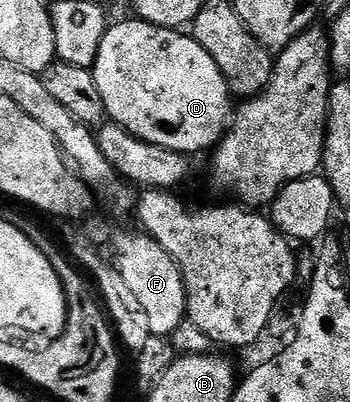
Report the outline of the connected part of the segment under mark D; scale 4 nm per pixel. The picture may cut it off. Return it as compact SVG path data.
M131 20L109 25L98 50L96 63L91 71L102 95L105 115L115 125L129 130L135 138L146 140L158 148L172 150L175 154L195 156L203 150L211 151L220 145L234 118L234 95L222 76L218 64L198 44L196 39L179 29L168 30L149 22Z

